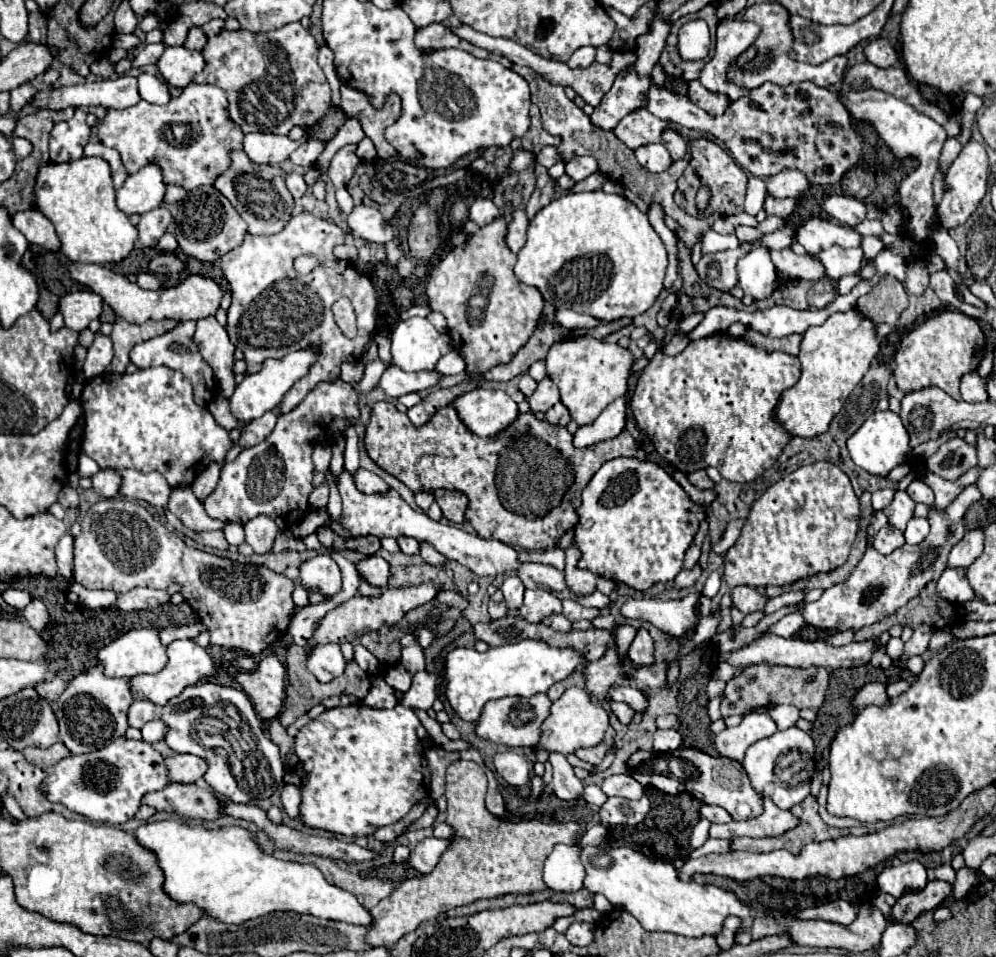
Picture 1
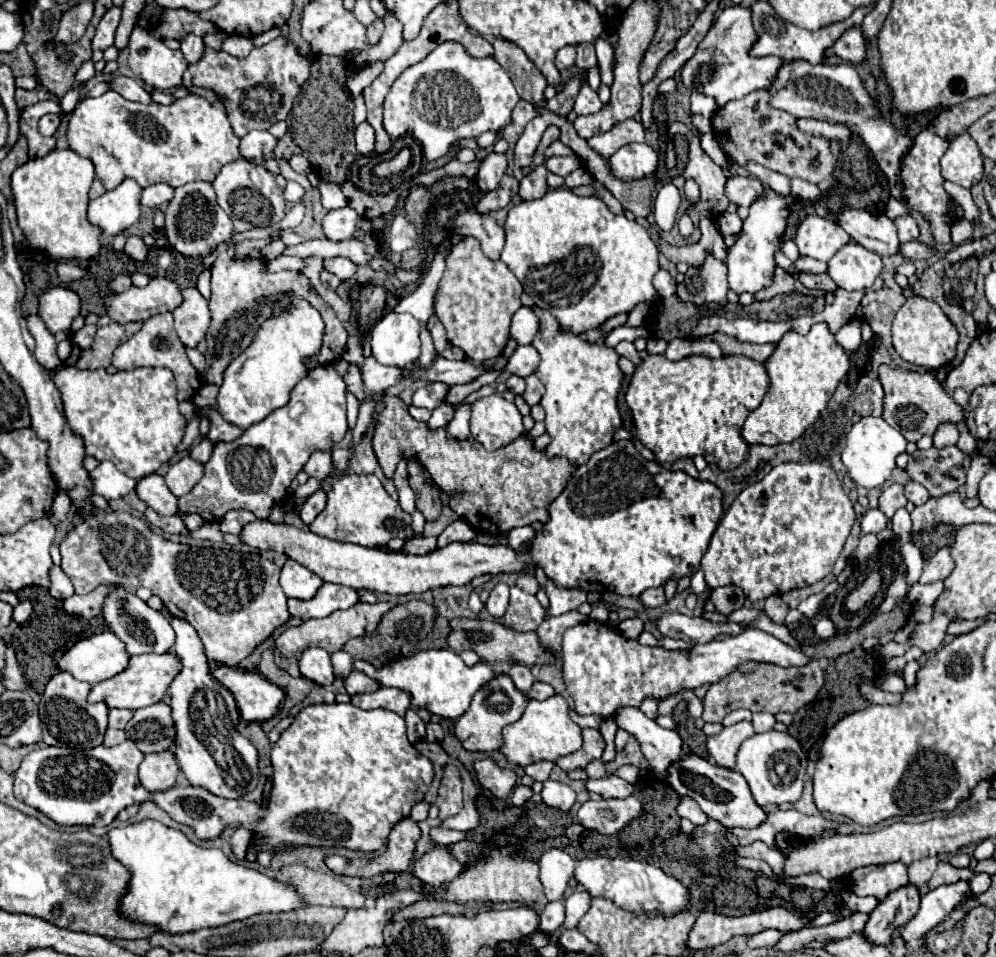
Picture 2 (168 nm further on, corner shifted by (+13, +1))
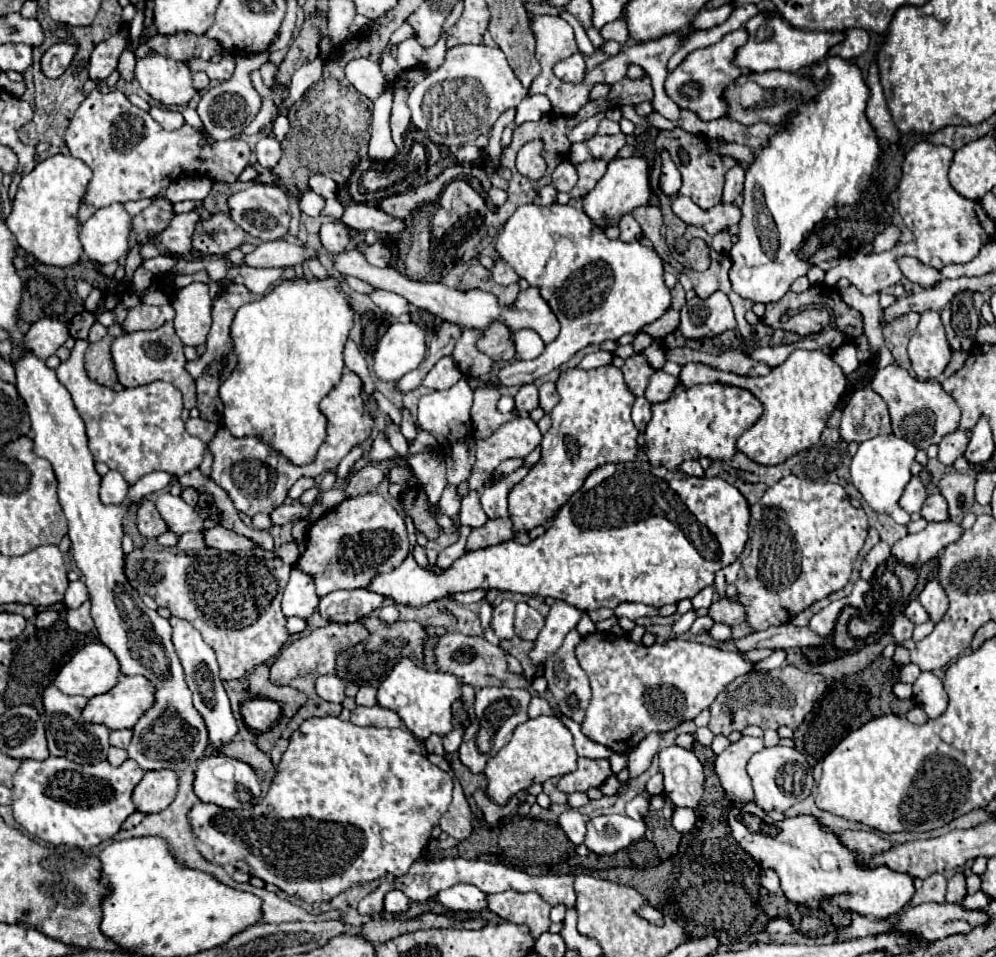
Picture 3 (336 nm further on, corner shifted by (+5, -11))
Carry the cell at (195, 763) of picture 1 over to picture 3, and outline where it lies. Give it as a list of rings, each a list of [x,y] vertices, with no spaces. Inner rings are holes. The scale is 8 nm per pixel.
[[[173,770],[145,772],[133,790],[133,804],[143,814],[161,812],[177,796],[177,774]]]

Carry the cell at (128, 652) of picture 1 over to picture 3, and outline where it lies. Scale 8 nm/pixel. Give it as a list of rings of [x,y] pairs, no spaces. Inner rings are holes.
[[[85,644],[59,670],[53,686],[65,694],[81,694],[93,698],[109,692],[119,678],[119,662],[105,644]]]

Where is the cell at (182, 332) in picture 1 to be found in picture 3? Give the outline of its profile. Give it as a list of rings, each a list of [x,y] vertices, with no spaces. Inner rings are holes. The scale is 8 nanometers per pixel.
[[[167,322],[161,328],[151,330],[151,332],[139,330],[133,334],[117,336],[111,344],[111,360],[115,366],[117,378],[125,388],[135,388],[135,386],[151,384],[155,380],[165,380],[181,390],[185,408],[191,410],[195,406],[195,382],[189,376],[189,372],[185,370],[187,360],[183,356],[183,344],[181,344],[179,336],[175,334],[175,328],[171,322]]]

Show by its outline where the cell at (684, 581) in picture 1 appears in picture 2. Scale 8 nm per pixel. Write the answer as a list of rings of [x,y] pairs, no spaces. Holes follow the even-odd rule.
[[[659,586],[659,588],[649,588],[649,590],[645,590],[639,598],[643,600],[643,604],[645,604],[647,608],[657,608],[657,606],[665,604],[665,590],[663,590],[663,586]]]

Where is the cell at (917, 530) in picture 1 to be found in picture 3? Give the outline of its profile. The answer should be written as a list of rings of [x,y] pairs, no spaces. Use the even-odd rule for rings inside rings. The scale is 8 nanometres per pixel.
[[[895,434],[875,436],[859,444],[857,454],[851,460],[851,482],[861,492],[865,502],[875,510],[891,516],[897,524],[909,524],[910,515],[899,508],[899,498],[911,480],[911,464],[915,462],[917,448]]]

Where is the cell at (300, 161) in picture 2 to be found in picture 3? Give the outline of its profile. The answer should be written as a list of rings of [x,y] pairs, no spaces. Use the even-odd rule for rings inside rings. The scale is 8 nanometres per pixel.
[[[313,174],[309,178],[309,186],[313,192],[317,192],[319,196],[323,198],[335,198],[335,192],[337,192],[337,184],[333,178],[329,176],[323,176],[323,174]]]

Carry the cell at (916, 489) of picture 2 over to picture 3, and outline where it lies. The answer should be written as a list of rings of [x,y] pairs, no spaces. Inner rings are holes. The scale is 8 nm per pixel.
[[[931,494],[931,496],[927,496],[927,500],[925,500],[923,508],[921,508],[921,516],[927,522],[941,522],[941,520],[949,518],[947,508],[949,508],[947,500],[941,494]]]

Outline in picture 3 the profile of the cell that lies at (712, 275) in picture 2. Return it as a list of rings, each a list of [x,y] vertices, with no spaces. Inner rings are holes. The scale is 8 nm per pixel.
[[[715,292],[709,298],[691,298],[681,308],[681,334],[689,340],[713,338],[727,330],[735,330],[737,322],[729,298],[723,292]]]

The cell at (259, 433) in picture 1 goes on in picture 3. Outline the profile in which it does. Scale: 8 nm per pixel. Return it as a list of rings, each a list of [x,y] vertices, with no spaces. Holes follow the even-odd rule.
[[[189,418],[187,422],[185,422],[185,428],[187,428],[187,432],[191,434],[191,436],[197,436],[197,438],[201,438],[203,442],[209,442],[213,436],[215,436],[215,432],[217,432],[217,424],[213,424],[213,422],[205,422],[205,420],[201,420],[201,418]]]

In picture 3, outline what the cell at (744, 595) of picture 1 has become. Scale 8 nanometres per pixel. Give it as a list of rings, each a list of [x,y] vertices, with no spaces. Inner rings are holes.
[[[721,598],[721,600],[717,600],[717,602],[713,602],[713,604],[709,606],[709,616],[711,616],[715,622],[733,626],[733,624],[745,622],[745,608],[743,608],[739,602]]]

